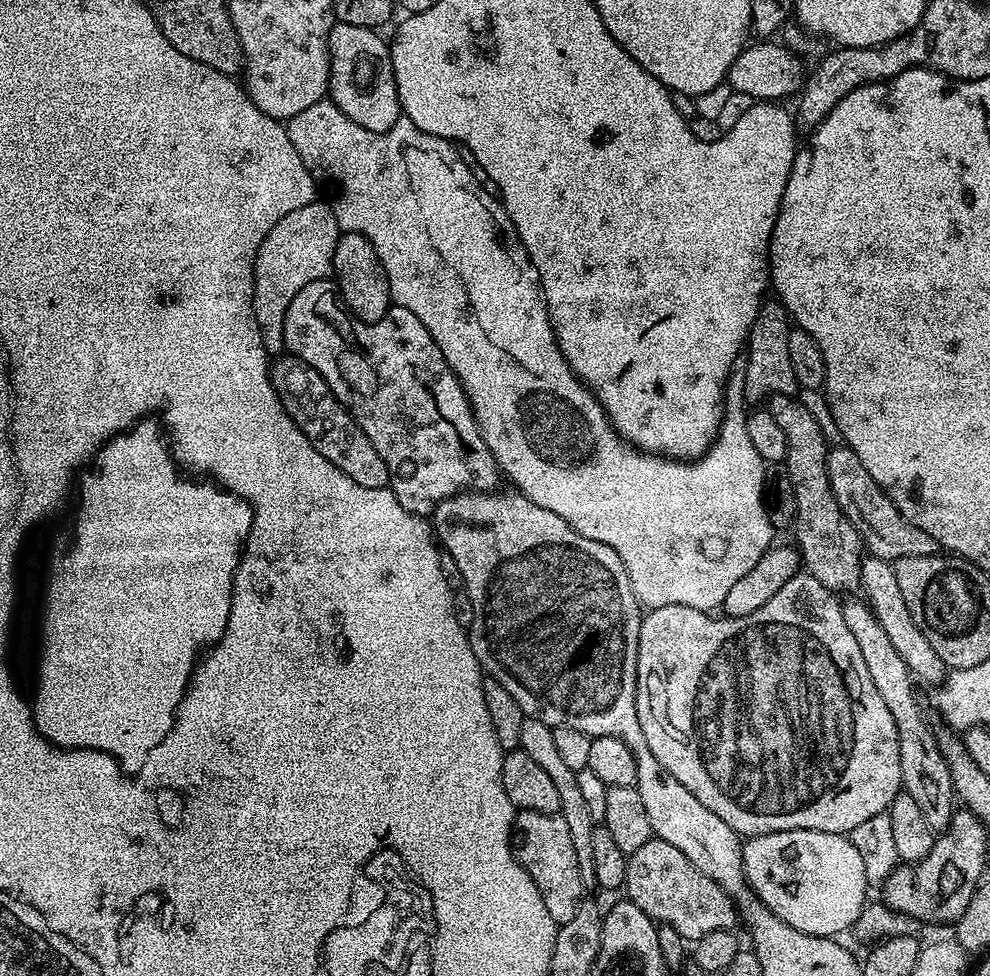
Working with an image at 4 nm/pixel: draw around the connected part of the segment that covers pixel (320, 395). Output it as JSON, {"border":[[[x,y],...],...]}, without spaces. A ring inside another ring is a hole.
{"border":[[[284,354],[271,365],[270,371],[272,385],[286,414],[290,414],[298,430],[306,434],[306,438],[314,446],[314,450],[322,454],[322,458],[334,462],[334,466],[338,466],[342,474],[354,478],[358,486],[389,487],[390,477],[386,462],[382,462],[370,438],[362,434],[358,422],[354,422],[352,415],[337,402],[336,396],[322,378],[322,374],[318,374],[318,370],[314,370],[305,360],[300,360],[297,356]]]}

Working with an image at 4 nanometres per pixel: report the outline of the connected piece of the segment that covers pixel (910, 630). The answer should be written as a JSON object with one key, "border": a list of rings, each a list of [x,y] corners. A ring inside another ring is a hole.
{"border":[[[867,555],[861,559],[860,563],[860,585],[861,591],[865,592],[864,598],[872,613],[878,618],[879,625],[890,637],[890,642],[894,645],[894,650],[902,656],[906,666],[912,674],[921,682],[928,682],[931,686],[941,683],[947,673],[947,668],[933,646],[927,641],[914,622],[913,615],[910,614],[906,600],[899,589],[898,578],[895,567],[887,560],[882,560],[873,555]]]}

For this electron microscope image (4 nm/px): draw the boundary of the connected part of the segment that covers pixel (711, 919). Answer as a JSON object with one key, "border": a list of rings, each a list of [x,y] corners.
{"border":[[[650,839],[630,853],[623,891],[638,910],[655,920],[657,925],[674,926],[686,942],[701,940],[714,930],[735,929],[738,924],[736,905],[726,890],[722,890],[714,878],[702,874],[682,850],[670,846],[665,840]]]}

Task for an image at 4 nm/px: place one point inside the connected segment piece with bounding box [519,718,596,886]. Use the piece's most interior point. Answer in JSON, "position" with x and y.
{"position":[537,739]}

